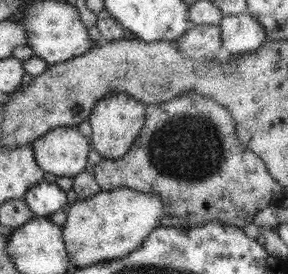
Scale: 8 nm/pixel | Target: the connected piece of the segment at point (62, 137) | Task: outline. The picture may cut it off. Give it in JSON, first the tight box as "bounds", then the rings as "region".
{"bounds":[31,127,90,177],"region":[[[59,127],[31,143],[35,162],[44,172],[56,177],[75,177],[85,170],[90,140],[77,127]]]}

